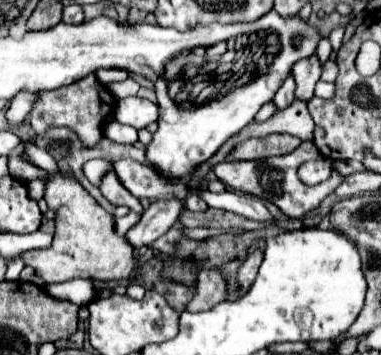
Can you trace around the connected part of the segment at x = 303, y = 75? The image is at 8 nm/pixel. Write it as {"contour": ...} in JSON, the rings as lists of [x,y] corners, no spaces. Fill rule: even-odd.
{"contour":[[[310,54],[294,64],[292,76],[296,80],[296,98],[308,102],[314,96],[314,86],[320,80],[320,68],[318,54]]]}

